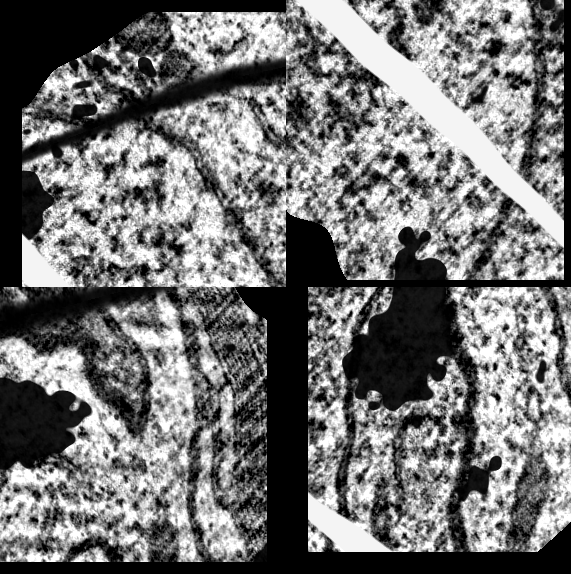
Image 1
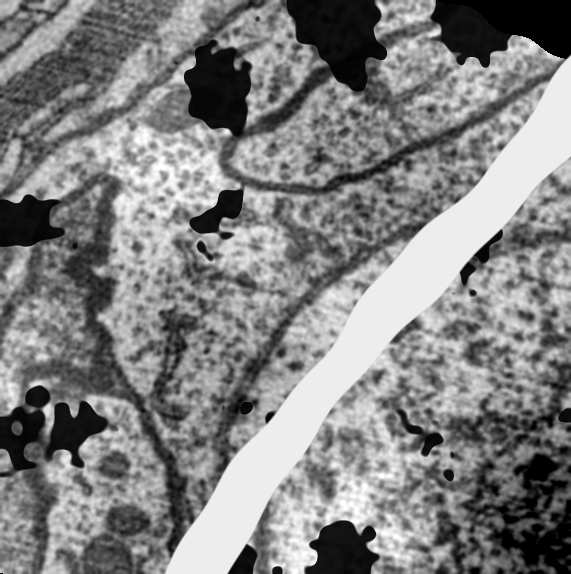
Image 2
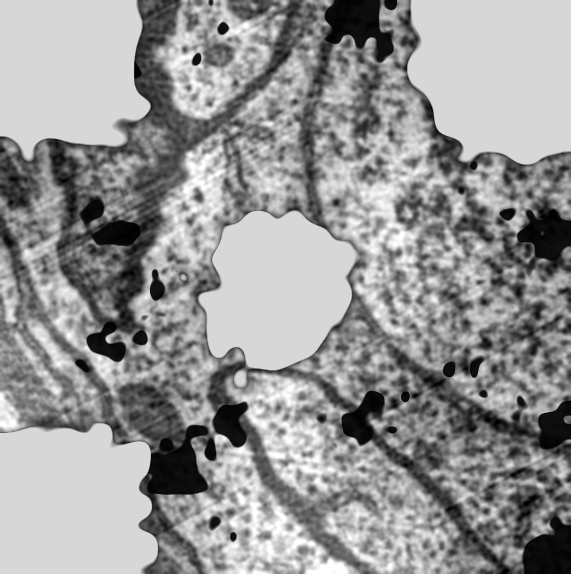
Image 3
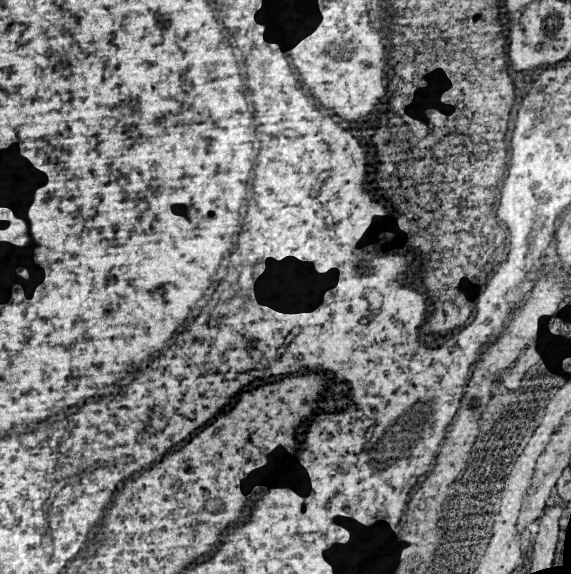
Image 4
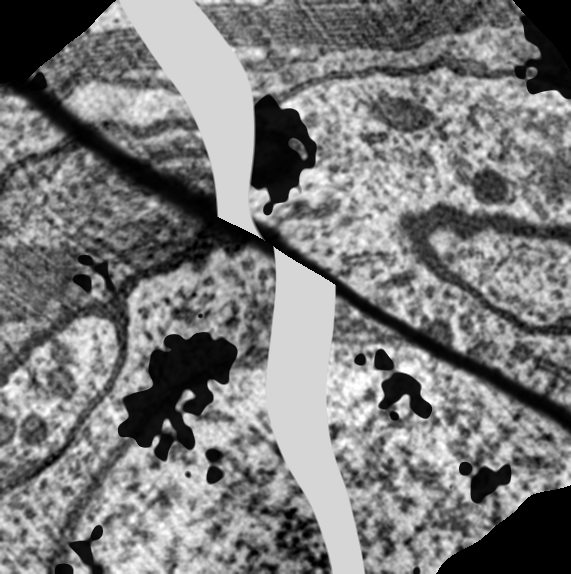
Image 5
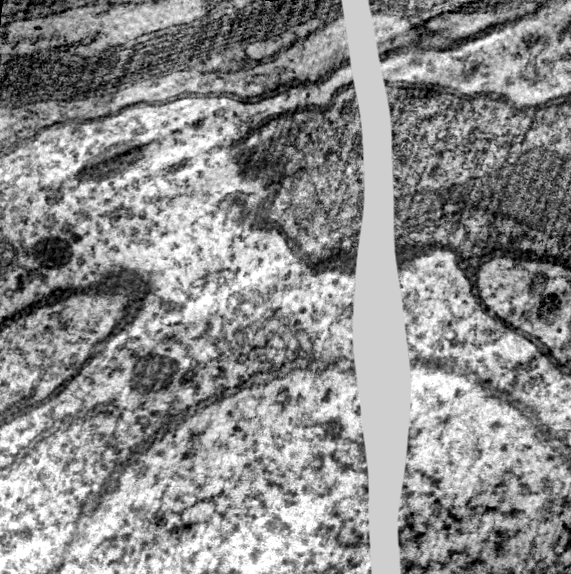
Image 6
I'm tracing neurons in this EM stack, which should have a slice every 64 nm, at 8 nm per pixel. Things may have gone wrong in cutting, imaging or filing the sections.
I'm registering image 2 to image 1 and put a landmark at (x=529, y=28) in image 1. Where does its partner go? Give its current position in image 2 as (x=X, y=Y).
(x=334, y=279)

